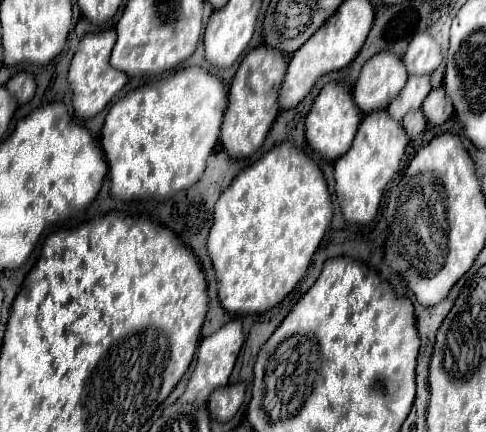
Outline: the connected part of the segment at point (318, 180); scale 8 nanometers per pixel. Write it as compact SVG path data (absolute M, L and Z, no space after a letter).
M288 141L276 145L260 161L240 171L214 207L214 225L206 241L218 279L220 305L234 315L264 313L276 307L306 275L332 215L332 199L320 167Z

